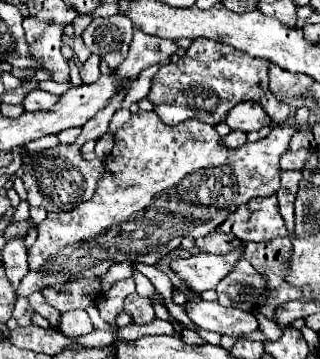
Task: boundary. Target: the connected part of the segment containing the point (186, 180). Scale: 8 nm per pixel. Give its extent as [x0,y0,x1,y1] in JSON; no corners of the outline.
[18,111,298,297]

